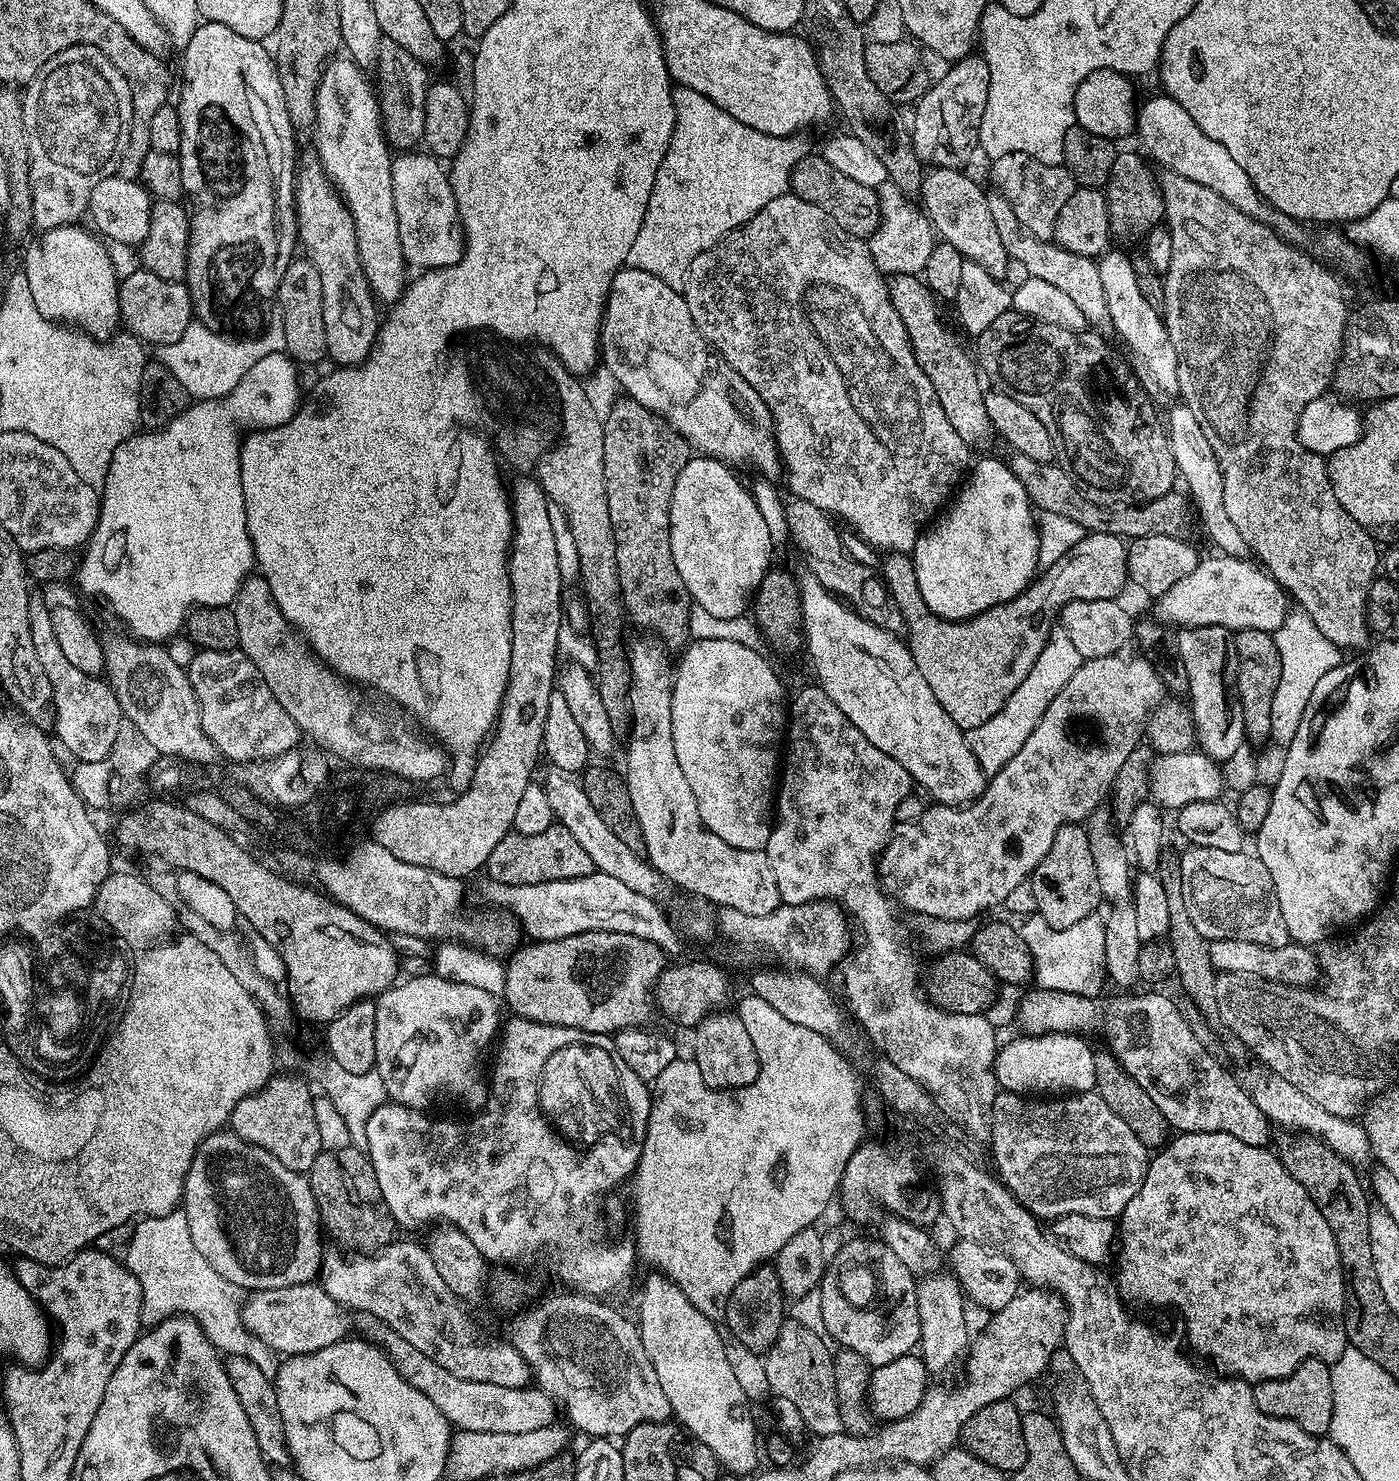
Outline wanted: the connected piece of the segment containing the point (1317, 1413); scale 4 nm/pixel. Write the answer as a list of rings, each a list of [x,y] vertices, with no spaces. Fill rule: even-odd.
[[[1307,1360],[1294,1371],[1277,1380],[1264,1380],[1252,1385],[1254,1402],[1258,1402],[1258,1410],[1273,1418],[1282,1418],[1302,1426],[1312,1436],[1323,1437],[1330,1426],[1330,1418],[1334,1418],[1334,1386],[1330,1386],[1332,1369],[1324,1360]]]

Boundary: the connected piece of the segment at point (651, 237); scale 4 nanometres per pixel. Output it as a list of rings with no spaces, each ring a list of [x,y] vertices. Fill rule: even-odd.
[[[676,86],[672,97],[676,111],[674,134],[662,158],[662,166],[658,166],[646,218],[642,218],[642,230],[634,237],[626,264],[654,274],[654,278],[662,278],[666,286],[680,290],[688,279],[690,262],[694,262],[698,254],[710,250],[710,246],[717,244],[730,230],[741,228],[766,202],[789,195],[794,166],[809,155],[810,148],[800,141],[799,135],[771,136],[738,122],[738,118],[726,114],[722,106],[714,106],[714,102],[710,102],[706,94],[698,94],[698,90]]]

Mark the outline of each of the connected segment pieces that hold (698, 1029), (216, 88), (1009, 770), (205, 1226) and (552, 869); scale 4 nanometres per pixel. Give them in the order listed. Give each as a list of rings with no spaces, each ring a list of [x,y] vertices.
[[[720,1010],[709,1014],[696,1025],[692,1036],[691,1059],[696,1061],[698,1070],[702,1070],[702,1078],[706,1086],[717,1090],[750,1086],[760,1073],[760,1053],[758,1044],[752,1041],[752,1032],[739,1020],[735,1011]]]
[[[201,23],[194,30],[194,38],[190,38],[190,42],[182,50],[184,65],[180,68],[180,76],[184,81],[180,84],[180,101],[175,101],[174,104],[182,126],[182,142],[178,155],[188,214],[188,257],[184,280],[190,294],[193,317],[210,330],[223,334],[239,333],[236,332],[239,328],[247,326],[248,316],[255,314],[255,304],[264,304],[275,297],[280,286],[280,273],[284,272],[289,262],[294,259],[292,247],[295,249],[298,244],[294,209],[294,160],[291,160],[292,150],[296,146],[292,138],[294,129],[290,116],[286,114],[286,98],[282,98],[282,82],[278,78],[273,53],[269,49],[267,52],[263,47],[265,45],[261,41],[244,38],[230,30],[230,26]]]
[[[1117,654],[1106,658],[1085,660],[1084,665],[1078,670],[1078,674],[1074,674],[1074,678],[1070,678],[1070,682],[1066,682],[1066,686],[1062,686],[1062,690],[1058,690],[1058,694],[1054,694],[1054,702],[1050,702],[1050,706],[1046,706],[1046,714],[1042,714],[1038,726],[1034,726],[1034,730],[1030,734],[1030,738],[1026,738],[1022,750],[1018,750],[1018,754],[1014,754],[1014,758],[1010,758],[1010,762],[1006,762],[1006,766],[1002,766],[1000,772],[991,773],[990,779],[987,781],[987,788],[977,800],[963,807],[933,803],[932,808],[926,809],[917,820],[912,820],[909,824],[897,823],[892,833],[892,839],[889,840],[878,857],[878,875],[880,887],[899,907],[901,904],[902,907],[909,908],[912,912],[918,912],[922,918],[934,920],[972,920],[979,912],[984,912],[987,908],[998,907],[1003,900],[1011,898],[1012,891],[1023,880],[1025,883],[1042,862],[1042,858],[1046,858],[1046,850],[1050,850],[1050,845],[1054,842],[1054,834],[1058,834],[1058,830],[1063,824],[1080,824],[1087,821],[1088,817],[1109,799],[1118,778],[1118,770],[1122,770],[1126,758],[1130,758],[1132,751],[1141,743],[1142,729],[1152,717],[1152,712],[1166,699],[1164,677],[1160,675],[1155,666],[1139,654],[1124,655]]]
[[[231,1130],[212,1132],[209,1136],[204,1137],[200,1145],[196,1147],[196,1153],[190,1162],[190,1170],[186,1174],[182,1210],[186,1214],[186,1226],[190,1226],[190,1238],[194,1238],[194,1247],[201,1252],[202,1258],[206,1258],[206,1262],[210,1262],[210,1266],[214,1266],[214,1270],[218,1270],[218,1274],[222,1274],[222,1278],[226,1278],[226,1282],[238,1286],[241,1290],[261,1292],[262,1290],[278,1290],[282,1286],[310,1284],[320,1275],[320,1265],[326,1248],[325,1245],[320,1245],[320,1232],[322,1236],[320,1212],[316,1209],[316,1199],[307,1175],[294,1170],[286,1170],[286,1166],[282,1166],[282,1162],[278,1162],[278,1158],[274,1158],[274,1154],[262,1150],[262,1146],[238,1138]]]
[[[553,823],[542,834],[530,834],[524,836],[522,833],[512,830],[505,835],[490,854],[486,865],[486,874],[488,880],[497,880],[503,884],[537,884],[538,882],[550,882],[551,880],[569,880],[570,878],[582,878],[589,876],[594,871],[590,862],[590,854],[582,850],[574,834],[566,830],[561,824]]]

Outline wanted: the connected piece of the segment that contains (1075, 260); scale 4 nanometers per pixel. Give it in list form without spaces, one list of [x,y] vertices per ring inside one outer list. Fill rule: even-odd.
[[[998,190],[988,192],[990,214],[994,217],[994,226],[998,226],[998,234],[1002,234],[1002,246],[1006,246],[1009,257],[1016,260],[1025,269],[1027,275],[1037,276],[1046,282],[1054,282],[1060,290],[1070,294],[1078,310],[1087,318],[1089,325],[1109,323],[1106,294],[1102,290],[1102,278],[1098,274],[1097,261],[1090,256],[1079,256],[1070,250],[1060,247],[1052,240],[1034,238],[1024,231],[1022,222],[1018,222],[1018,214],[1014,214],[1014,206]]]

